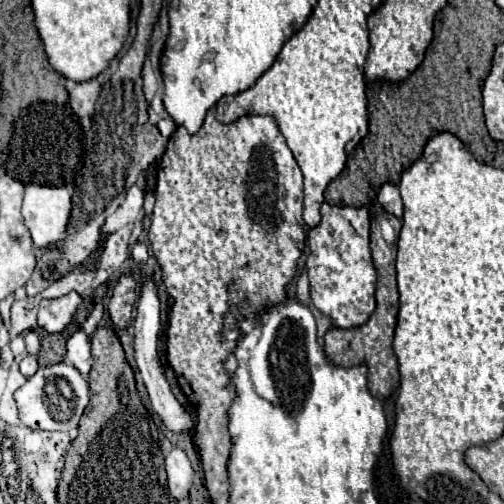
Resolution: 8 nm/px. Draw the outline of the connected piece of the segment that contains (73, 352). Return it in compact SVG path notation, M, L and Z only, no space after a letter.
M80 330L72 334L72 338L66 342L66 348L68 352L64 356L64 362L72 364L84 378L88 378L88 372L92 368L92 352L86 334Z

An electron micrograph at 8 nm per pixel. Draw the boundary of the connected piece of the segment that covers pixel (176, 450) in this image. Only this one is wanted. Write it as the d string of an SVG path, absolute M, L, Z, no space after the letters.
M174 447L166 456L166 474L168 474L168 490L178 500L188 494L194 470L186 452L179 447Z

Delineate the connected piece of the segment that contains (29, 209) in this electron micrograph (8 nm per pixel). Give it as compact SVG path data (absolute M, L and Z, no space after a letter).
M26 186L22 216L36 246L64 240L70 208L70 192L64 186Z

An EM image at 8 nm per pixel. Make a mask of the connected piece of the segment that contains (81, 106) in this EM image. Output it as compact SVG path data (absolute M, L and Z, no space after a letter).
M96 78L86 80L86 82L72 82L70 88L70 106L74 108L76 114L92 114L94 104L100 92L100 82Z

